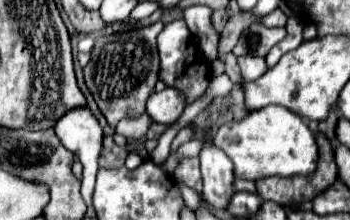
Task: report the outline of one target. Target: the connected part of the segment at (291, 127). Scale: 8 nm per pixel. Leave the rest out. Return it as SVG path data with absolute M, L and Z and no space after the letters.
M263 107L247 113L241 121L229 121L215 133L215 145L221 147L235 165L235 177L263 179L271 175L293 177L309 175L317 167L317 143L309 125L285 107Z

